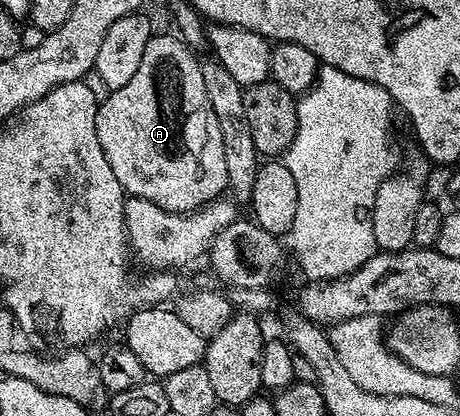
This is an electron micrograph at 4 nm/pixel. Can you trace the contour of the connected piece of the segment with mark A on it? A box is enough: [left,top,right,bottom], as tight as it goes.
[96,35,230,212]

